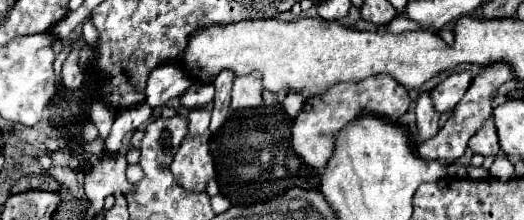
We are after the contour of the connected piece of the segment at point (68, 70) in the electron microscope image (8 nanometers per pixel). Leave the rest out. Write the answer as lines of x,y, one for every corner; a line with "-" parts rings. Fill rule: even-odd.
75,46
69,54
69,58
63,64
61,72
61,84
65,90
79,90
83,84
83,72
79,68
79,52
83,46

